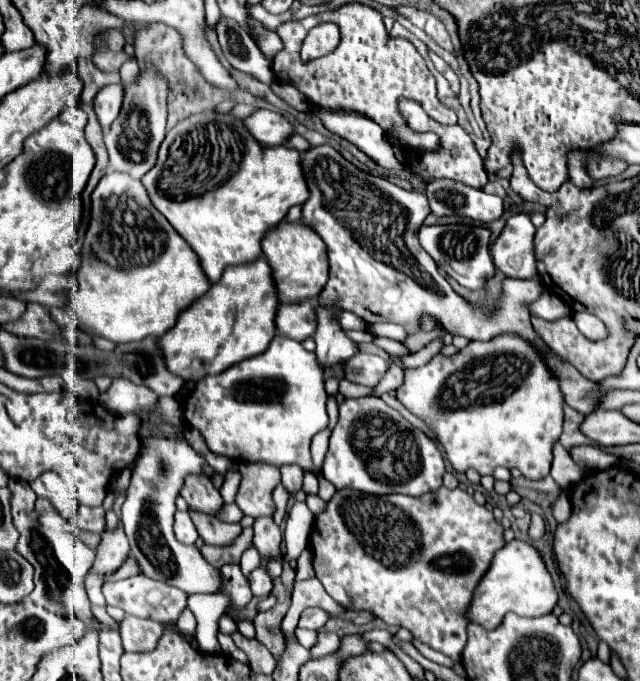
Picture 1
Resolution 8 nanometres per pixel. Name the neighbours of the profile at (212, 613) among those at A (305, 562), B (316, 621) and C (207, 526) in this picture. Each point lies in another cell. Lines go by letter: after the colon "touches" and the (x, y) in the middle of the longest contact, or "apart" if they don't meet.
A: apart
B: apart
C: apart

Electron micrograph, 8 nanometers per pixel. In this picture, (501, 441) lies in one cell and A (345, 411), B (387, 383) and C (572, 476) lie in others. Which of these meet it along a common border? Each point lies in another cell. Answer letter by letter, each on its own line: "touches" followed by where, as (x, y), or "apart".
A: touches (440, 449)
B: touches (402, 382)
C: touches (552, 456)

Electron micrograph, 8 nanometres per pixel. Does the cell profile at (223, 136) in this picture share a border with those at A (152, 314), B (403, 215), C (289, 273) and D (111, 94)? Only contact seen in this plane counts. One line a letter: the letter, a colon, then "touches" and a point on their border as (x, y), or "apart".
A: touches (176, 231)
B: touches (305, 178)
C: touches (265, 233)
D: apart

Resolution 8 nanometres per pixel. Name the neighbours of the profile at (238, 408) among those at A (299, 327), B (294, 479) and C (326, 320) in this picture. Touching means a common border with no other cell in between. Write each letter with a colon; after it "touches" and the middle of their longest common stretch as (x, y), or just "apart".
A: touches (289, 337)
B: touches (295, 464)
C: touches (318, 363)

